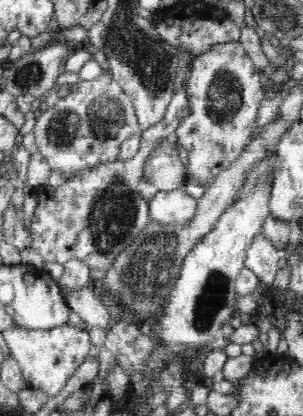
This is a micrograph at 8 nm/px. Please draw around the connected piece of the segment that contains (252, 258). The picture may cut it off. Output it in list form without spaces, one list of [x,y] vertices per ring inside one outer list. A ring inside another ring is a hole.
[[[260,234],[248,248],[245,266],[256,273],[259,282],[270,285],[278,272],[278,262],[281,258],[283,253],[278,251],[274,242]]]

